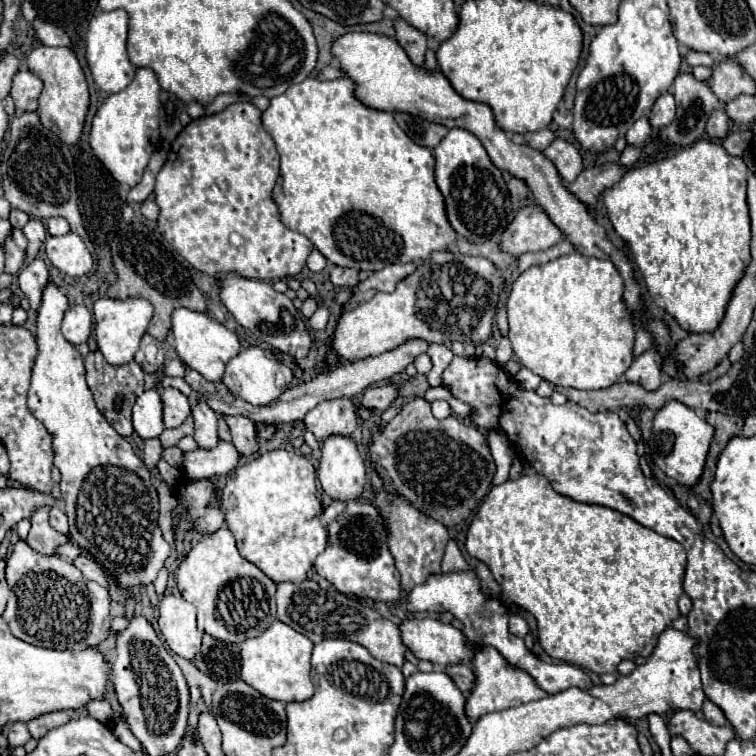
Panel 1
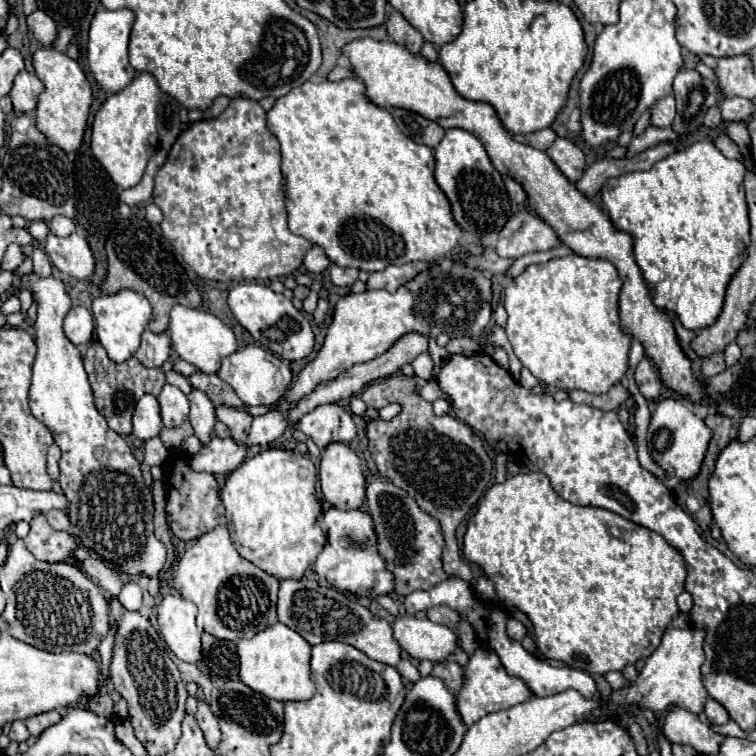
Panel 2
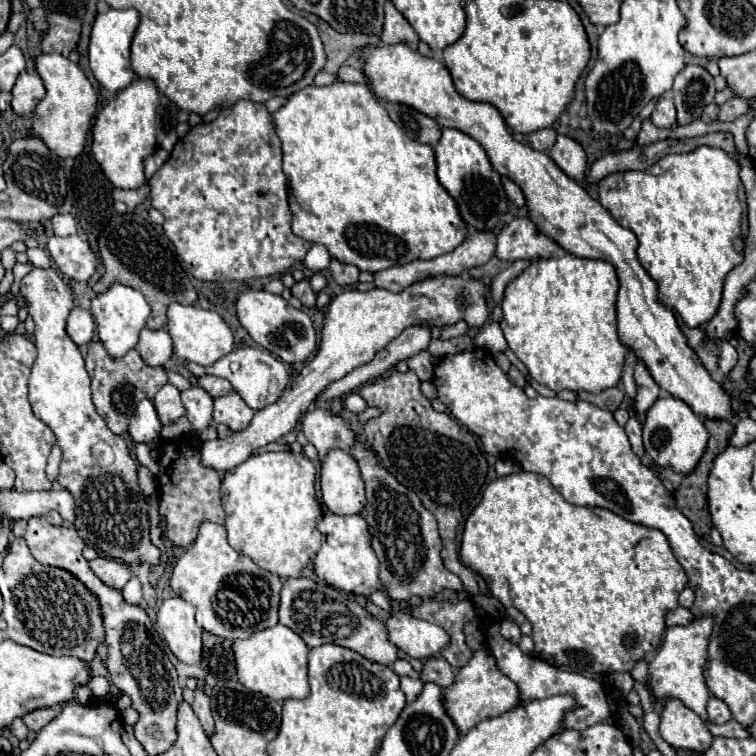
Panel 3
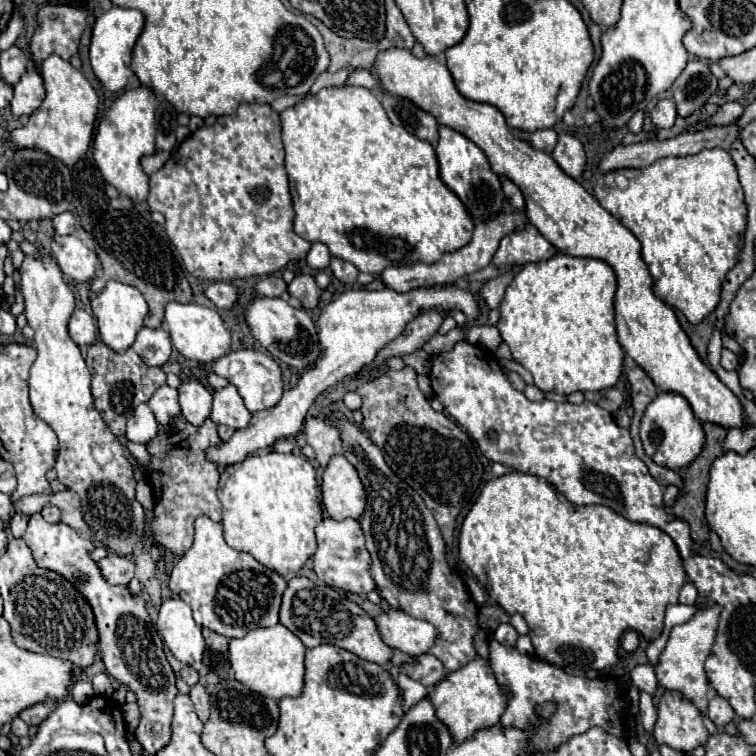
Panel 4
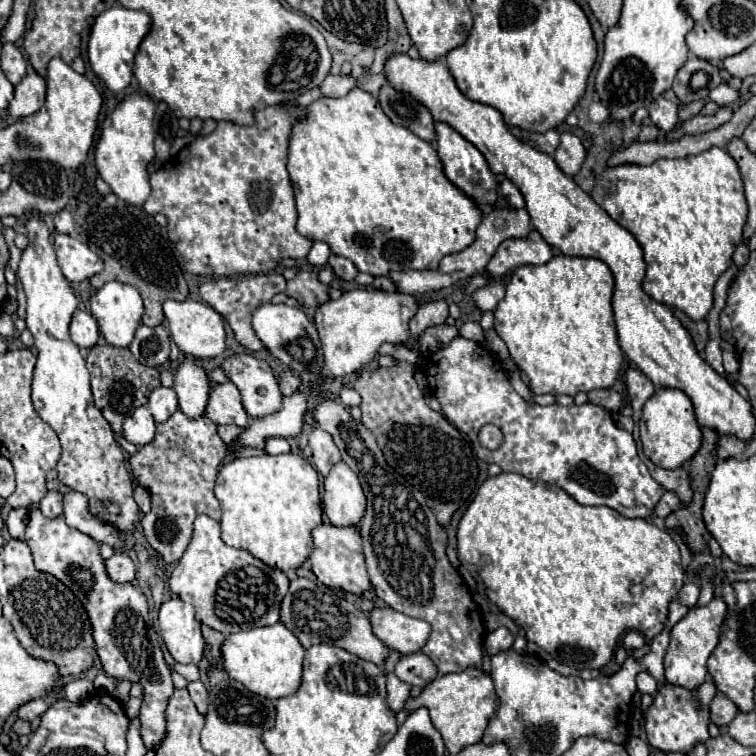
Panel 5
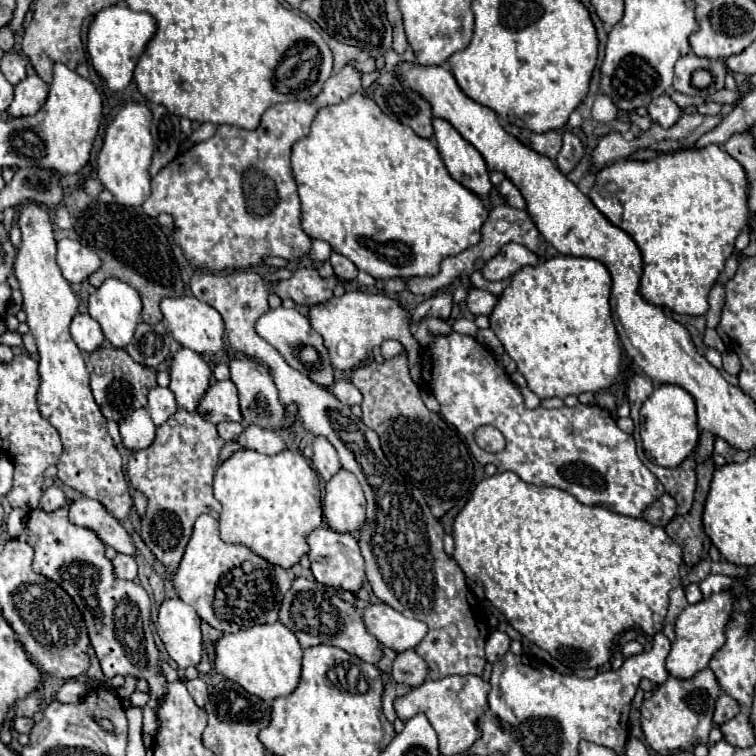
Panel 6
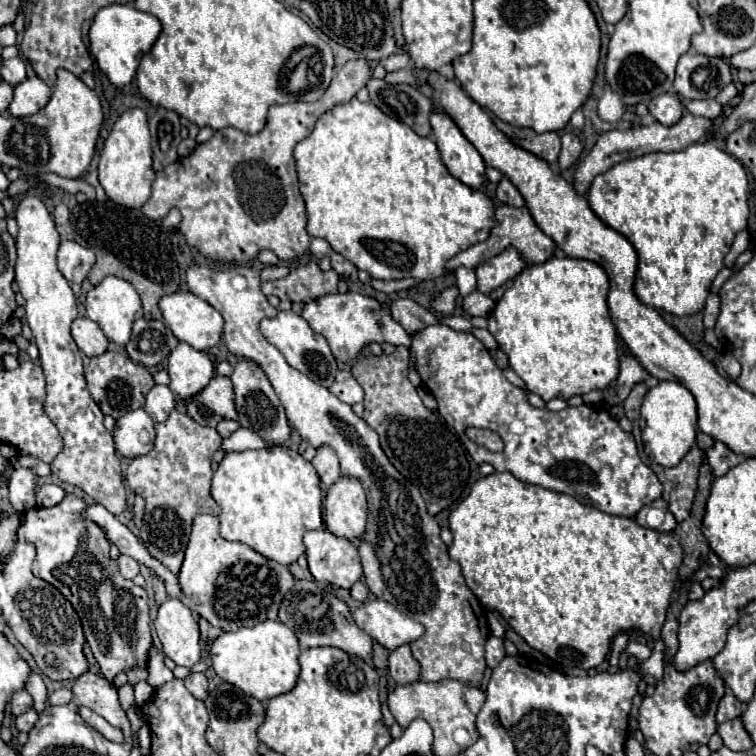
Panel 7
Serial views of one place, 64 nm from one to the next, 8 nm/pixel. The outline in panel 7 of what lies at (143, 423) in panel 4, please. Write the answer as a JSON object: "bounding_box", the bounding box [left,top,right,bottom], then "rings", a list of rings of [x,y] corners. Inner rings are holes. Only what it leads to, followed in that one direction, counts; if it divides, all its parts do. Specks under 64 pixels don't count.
{"bounding_box":[114,410,154,458],"rings":[[[134,410],[116,420],[114,426],[114,446],[116,452],[124,458],[146,456],[154,448],[154,422],[142,410]]]}

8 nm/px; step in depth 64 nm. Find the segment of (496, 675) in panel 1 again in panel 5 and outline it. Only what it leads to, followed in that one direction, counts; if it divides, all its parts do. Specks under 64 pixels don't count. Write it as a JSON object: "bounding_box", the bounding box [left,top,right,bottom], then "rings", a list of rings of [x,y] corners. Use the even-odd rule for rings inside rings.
{"bounding_box":[404,668,496,754],"rings":[[[468,668],[464,672],[458,672],[458,674],[446,674],[442,678],[432,680],[422,690],[420,696],[408,698],[404,704],[404,710],[410,714],[422,706],[428,708],[434,728],[442,734],[444,744],[446,744],[446,752],[456,754],[462,748],[480,742],[484,728],[486,728],[490,716],[494,714],[496,694],[494,694],[492,678],[476,668]]]}

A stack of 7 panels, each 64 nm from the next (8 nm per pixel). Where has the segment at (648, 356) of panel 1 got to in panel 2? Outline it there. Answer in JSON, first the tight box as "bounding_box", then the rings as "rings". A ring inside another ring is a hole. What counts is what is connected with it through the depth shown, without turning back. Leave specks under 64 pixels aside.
{"bounding_box":[634,358,662,402],"rings":[[[648,358],[640,360],[640,364],[636,366],[636,372],[634,372],[634,378],[636,378],[636,384],[638,384],[642,396],[648,402],[656,400],[662,394],[662,384],[660,384],[660,380],[656,376],[656,368]]]}

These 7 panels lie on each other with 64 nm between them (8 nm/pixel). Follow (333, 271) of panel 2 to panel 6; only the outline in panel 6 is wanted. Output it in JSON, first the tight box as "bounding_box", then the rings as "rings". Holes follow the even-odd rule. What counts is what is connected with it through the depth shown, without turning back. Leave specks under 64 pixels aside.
{"bounding_box":[330,252,358,280],"rings":[[[332,252],[332,256],[330,256],[330,264],[332,264],[332,268],[334,268],[334,274],[336,274],[340,280],[356,279],[358,268],[356,268],[348,258],[344,258],[344,256]]]}

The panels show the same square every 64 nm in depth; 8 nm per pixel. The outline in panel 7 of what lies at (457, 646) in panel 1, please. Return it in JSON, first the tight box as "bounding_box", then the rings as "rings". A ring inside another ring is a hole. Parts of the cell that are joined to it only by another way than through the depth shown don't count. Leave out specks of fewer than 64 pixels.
{"bounding_box":[352,600,424,650],"rings":[[[386,600],[364,602],[352,612],[352,618],[360,630],[364,630],[372,640],[376,640],[388,650],[410,644],[424,634],[422,624],[404,616]]]}

